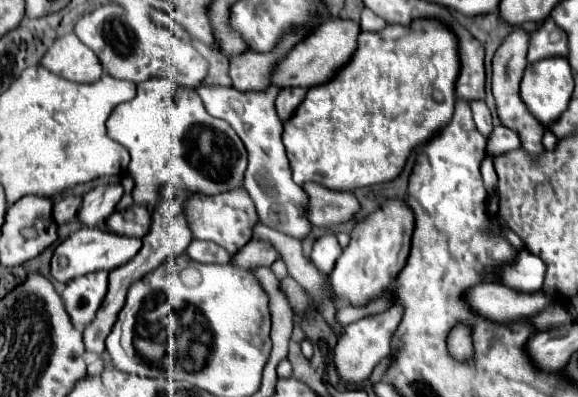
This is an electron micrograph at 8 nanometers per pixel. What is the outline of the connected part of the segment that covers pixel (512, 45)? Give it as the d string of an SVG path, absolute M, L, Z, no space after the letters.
M513 29L505 37L501 47L497 49L497 53L493 57L493 95L497 101L497 113L499 113L501 123L519 133L525 151L529 151L531 155L539 155L541 151L545 151L541 145L545 127L525 109L525 103L521 101L521 95L519 95L519 83L521 83L523 71L527 67L527 41L529 41L529 33L525 33L523 29Z

